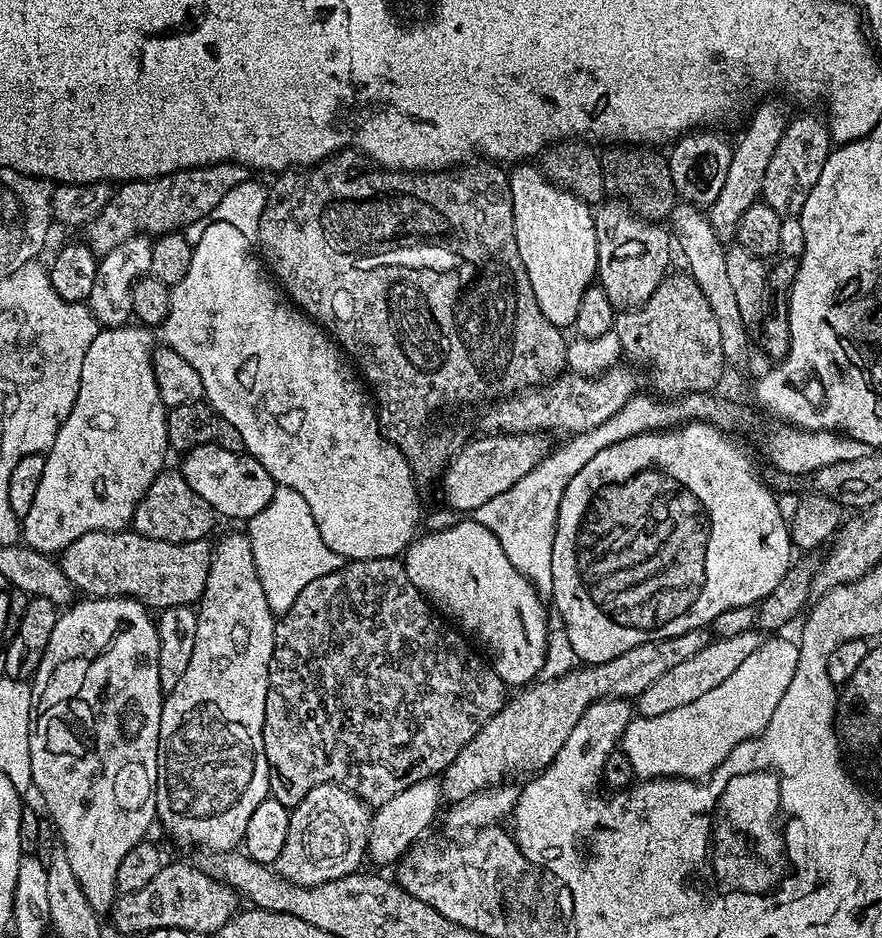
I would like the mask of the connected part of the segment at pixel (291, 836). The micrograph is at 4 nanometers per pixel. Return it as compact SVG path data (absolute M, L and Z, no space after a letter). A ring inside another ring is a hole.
M323 784L288 813L290 830L286 830L286 846L282 846L282 854L278 854L275 869L282 878L294 882L298 886L313 888L322 882L334 882L343 876L353 875L360 863L365 863L368 851L368 831L372 825L369 805L365 804L352 792L346 791L338 784Z

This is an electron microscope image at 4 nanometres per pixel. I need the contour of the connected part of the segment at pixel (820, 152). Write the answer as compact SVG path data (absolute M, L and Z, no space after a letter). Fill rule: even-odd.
M823 115L796 116L793 120L791 117L784 125L784 133L774 150L774 158L770 158L770 166L766 166L763 203L770 205L781 218L799 217L810 190L814 190L814 182L818 182L822 175L822 166L826 166L826 158L833 144Z

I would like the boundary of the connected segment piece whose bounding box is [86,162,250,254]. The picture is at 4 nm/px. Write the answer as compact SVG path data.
M225 162L201 168L182 168L178 172L156 176L153 180L121 183L113 191L110 202L106 202L102 214L87 224L86 243L93 252L103 254L114 250L114 246L122 246L122 242L131 236L155 238L187 229L187 224L199 225L205 218L211 217L214 206L218 206L218 202L222 202L234 186L249 183L248 175L250 172L245 165Z

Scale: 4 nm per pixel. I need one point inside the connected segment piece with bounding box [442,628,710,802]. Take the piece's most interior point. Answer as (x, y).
(525, 736)

